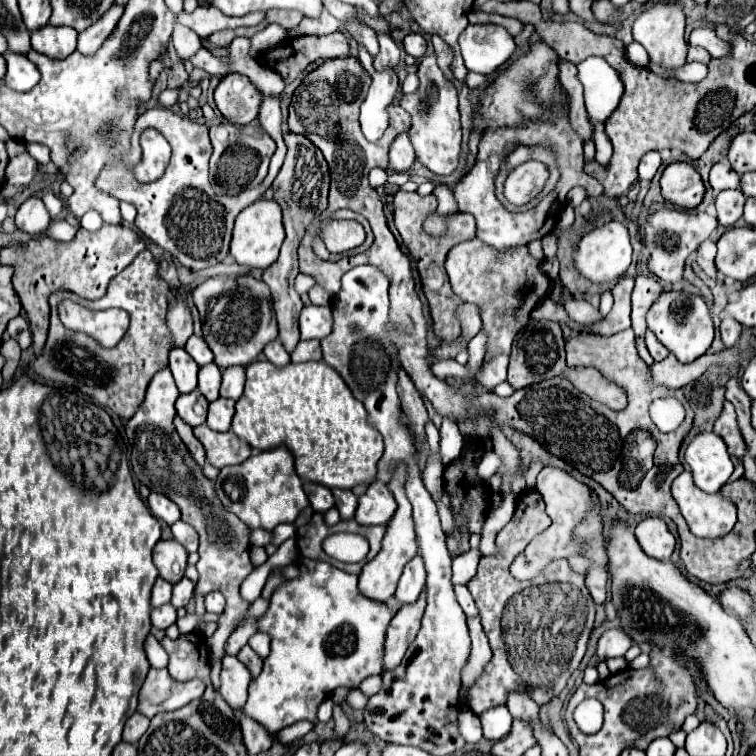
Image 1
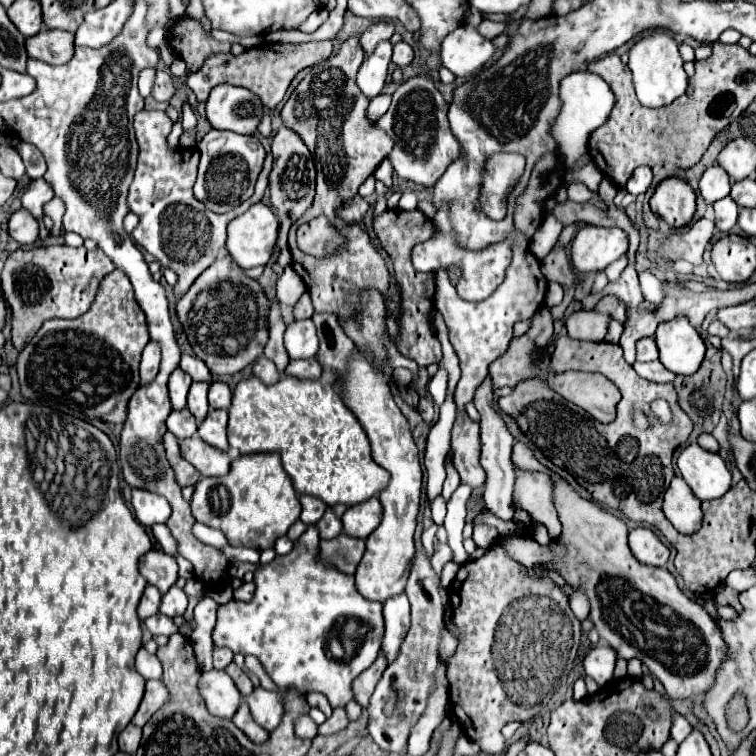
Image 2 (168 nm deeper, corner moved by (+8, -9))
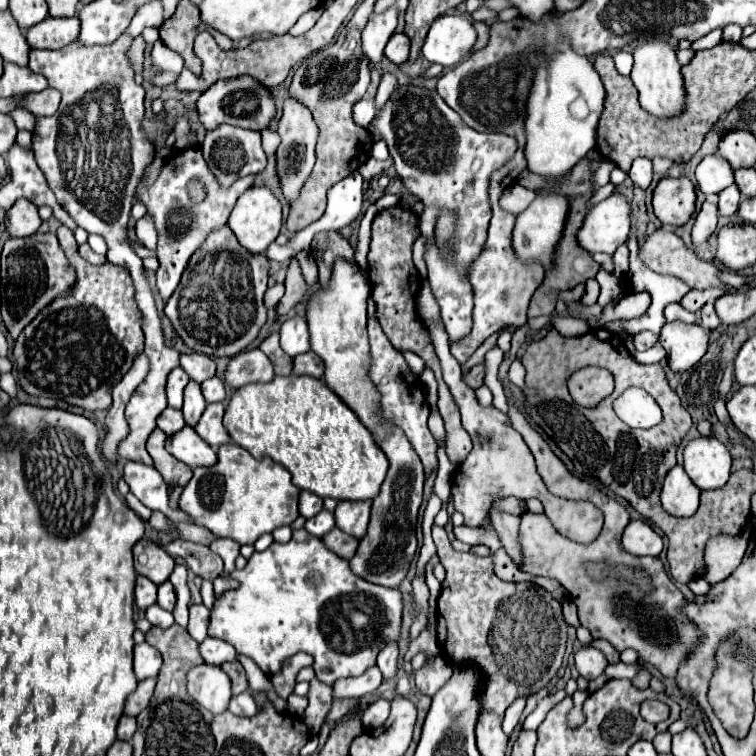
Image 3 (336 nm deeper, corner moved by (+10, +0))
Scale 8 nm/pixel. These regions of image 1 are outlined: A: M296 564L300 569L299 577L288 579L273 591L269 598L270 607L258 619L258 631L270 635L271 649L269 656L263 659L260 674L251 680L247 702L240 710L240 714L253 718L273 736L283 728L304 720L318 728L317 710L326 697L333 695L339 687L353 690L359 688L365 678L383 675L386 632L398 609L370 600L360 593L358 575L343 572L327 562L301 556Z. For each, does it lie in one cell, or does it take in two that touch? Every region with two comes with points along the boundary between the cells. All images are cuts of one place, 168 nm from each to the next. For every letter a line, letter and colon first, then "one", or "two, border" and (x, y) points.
A: one

